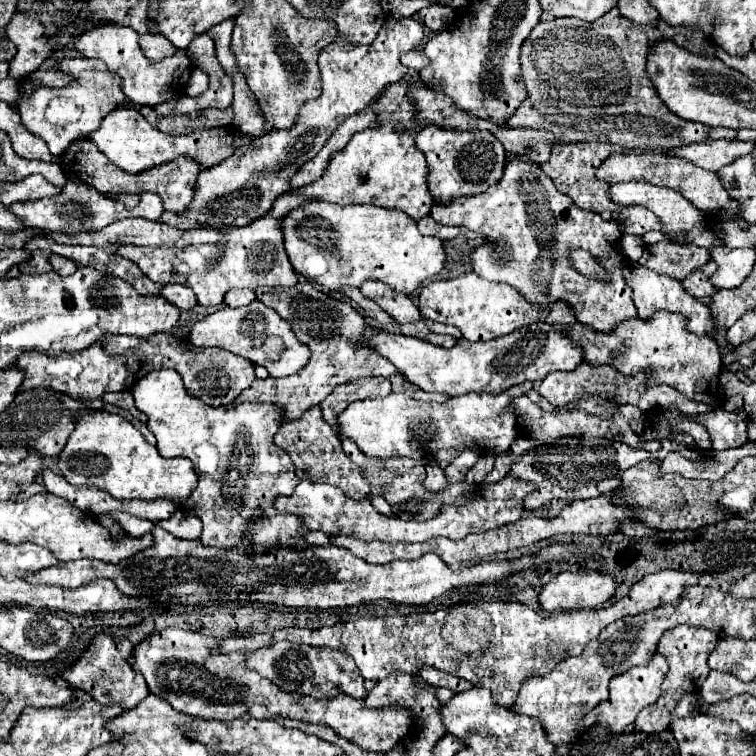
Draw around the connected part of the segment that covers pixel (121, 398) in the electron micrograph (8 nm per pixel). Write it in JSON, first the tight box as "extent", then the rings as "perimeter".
{"extent":[103,390,147,422],"perimeter":[[[125,390],[125,392],[107,392],[107,394],[103,394],[103,402],[105,402],[105,404],[121,406],[121,408],[129,410],[137,420],[147,422],[147,414],[143,414],[141,410],[137,410],[131,390]]]}

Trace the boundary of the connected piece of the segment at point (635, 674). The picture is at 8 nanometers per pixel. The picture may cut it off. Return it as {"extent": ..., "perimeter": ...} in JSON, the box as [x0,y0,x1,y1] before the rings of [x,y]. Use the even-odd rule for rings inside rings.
{"extent":[595,654,667,734],"perimeter":[[[655,654],[649,664],[635,666],[635,668],[629,668],[625,674],[613,676],[611,684],[609,684],[609,700],[601,702],[595,710],[597,712],[597,724],[609,726],[611,734],[623,734],[627,728],[633,726],[637,714],[645,706],[657,702],[665,674],[667,674],[667,660],[663,660],[663,656],[659,656],[659,654]]]}

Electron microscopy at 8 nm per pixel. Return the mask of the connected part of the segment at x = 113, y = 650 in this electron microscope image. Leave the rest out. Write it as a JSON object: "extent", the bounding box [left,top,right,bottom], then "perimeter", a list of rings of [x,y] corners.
{"extent":[63,634,149,710],"perimeter":[[[99,634],[93,638],[93,642],[85,650],[85,654],[71,668],[67,668],[63,672],[63,678],[75,690],[83,690],[83,692],[91,694],[95,700],[101,700],[101,704],[117,702],[117,704],[123,704],[125,710],[137,706],[149,694],[149,688],[147,688],[143,676],[129,666],[129,662],[119,654],[113,638],[109,638],[105,634]]]}

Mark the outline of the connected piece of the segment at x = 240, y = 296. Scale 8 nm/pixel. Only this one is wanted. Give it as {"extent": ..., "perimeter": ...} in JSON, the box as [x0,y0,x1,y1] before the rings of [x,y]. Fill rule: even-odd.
{"extent":[223,290,257,306],"perimeter":[[[231,290],[227,292],[227,298],[223,302],[229,306],[245,306],[245,304],[251,304],[255,298],[257,296],[251,290]]]}

